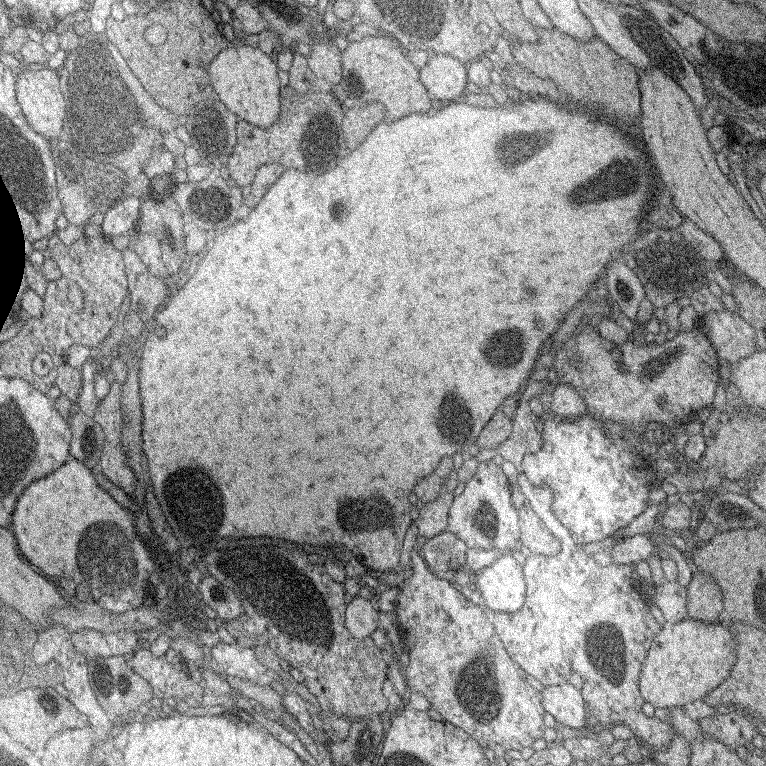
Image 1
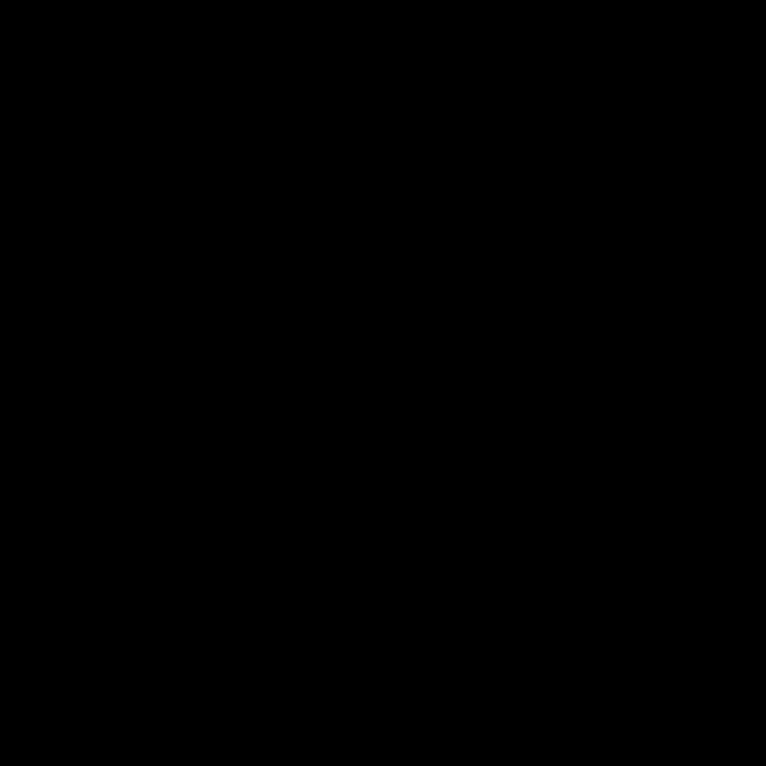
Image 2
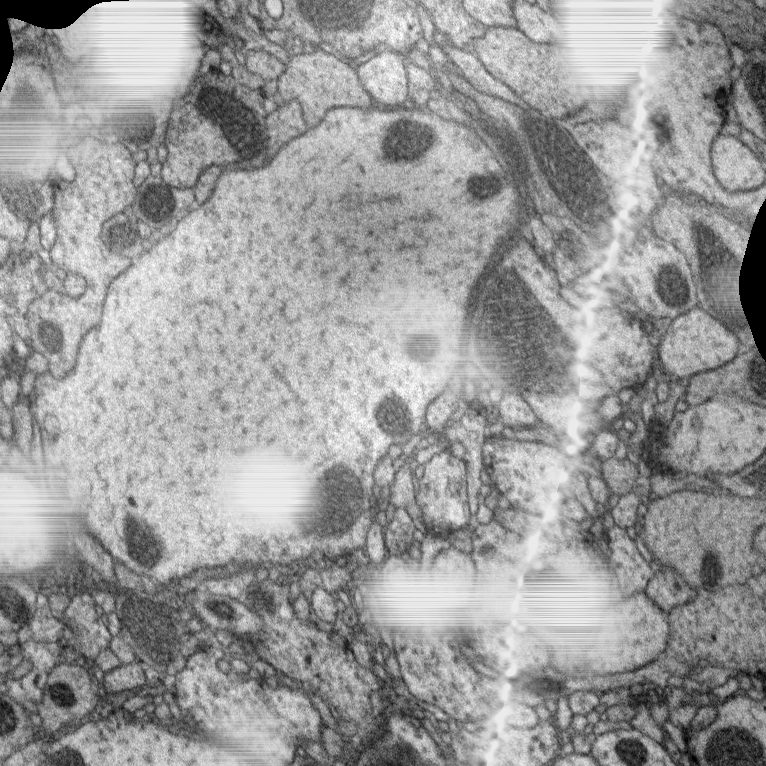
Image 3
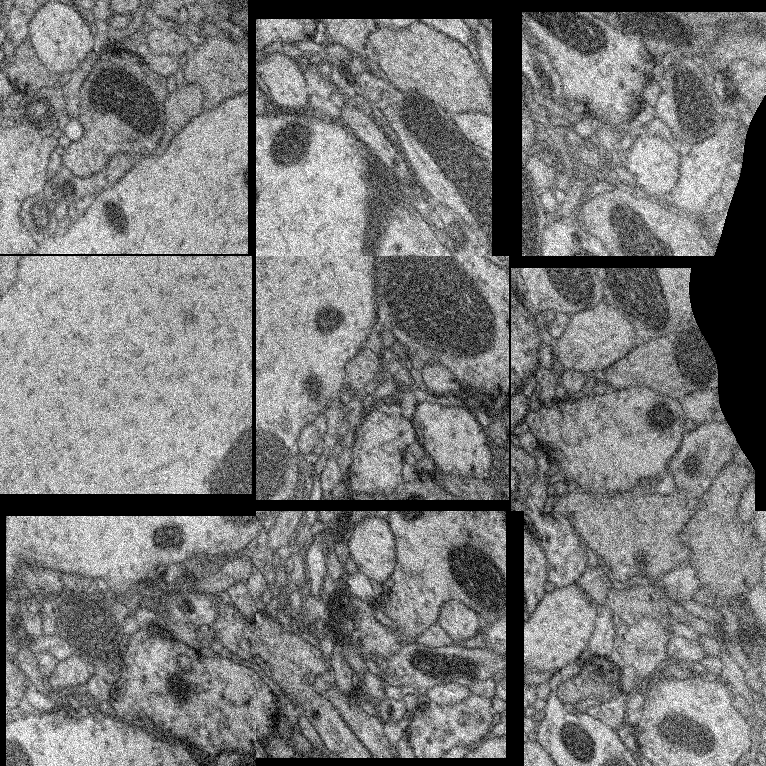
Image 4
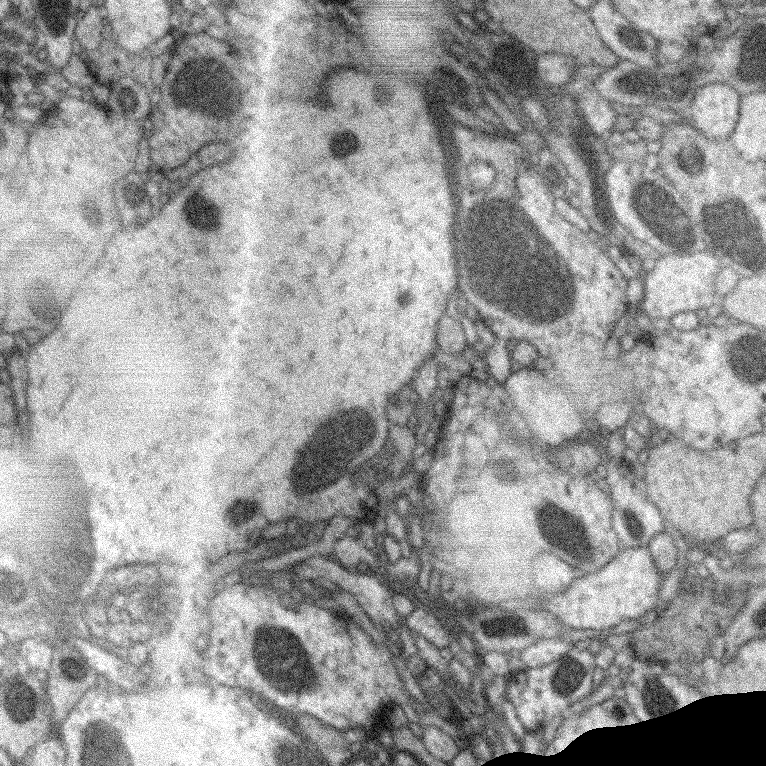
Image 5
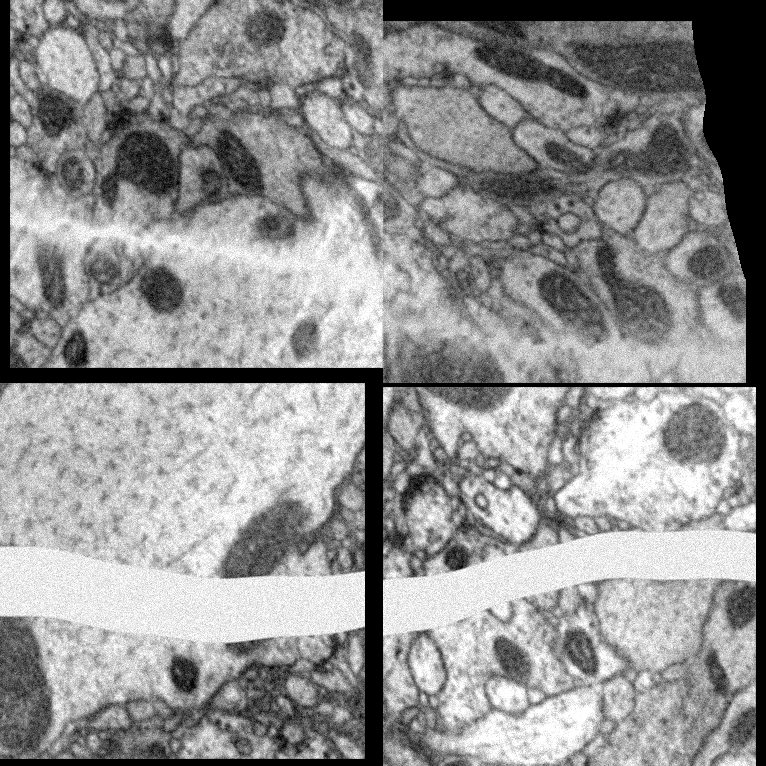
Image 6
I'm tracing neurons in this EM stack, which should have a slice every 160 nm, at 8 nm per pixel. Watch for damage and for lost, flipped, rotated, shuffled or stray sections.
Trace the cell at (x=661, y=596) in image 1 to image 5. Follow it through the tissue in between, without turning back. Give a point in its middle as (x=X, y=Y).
(x=636, y=520)

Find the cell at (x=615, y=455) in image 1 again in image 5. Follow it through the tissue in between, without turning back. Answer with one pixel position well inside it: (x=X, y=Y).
(x=553, y=419)

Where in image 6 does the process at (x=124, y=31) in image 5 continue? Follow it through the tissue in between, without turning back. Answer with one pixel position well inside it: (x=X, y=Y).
(x=64, y=61)

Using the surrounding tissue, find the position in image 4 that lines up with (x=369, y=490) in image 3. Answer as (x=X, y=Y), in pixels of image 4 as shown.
(x=300, y=459)

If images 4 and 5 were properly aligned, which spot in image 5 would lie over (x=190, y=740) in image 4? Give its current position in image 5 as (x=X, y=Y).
(x=287, y=701)

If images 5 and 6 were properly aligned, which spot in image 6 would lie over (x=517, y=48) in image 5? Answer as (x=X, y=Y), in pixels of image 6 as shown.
(x=430, y=158)

